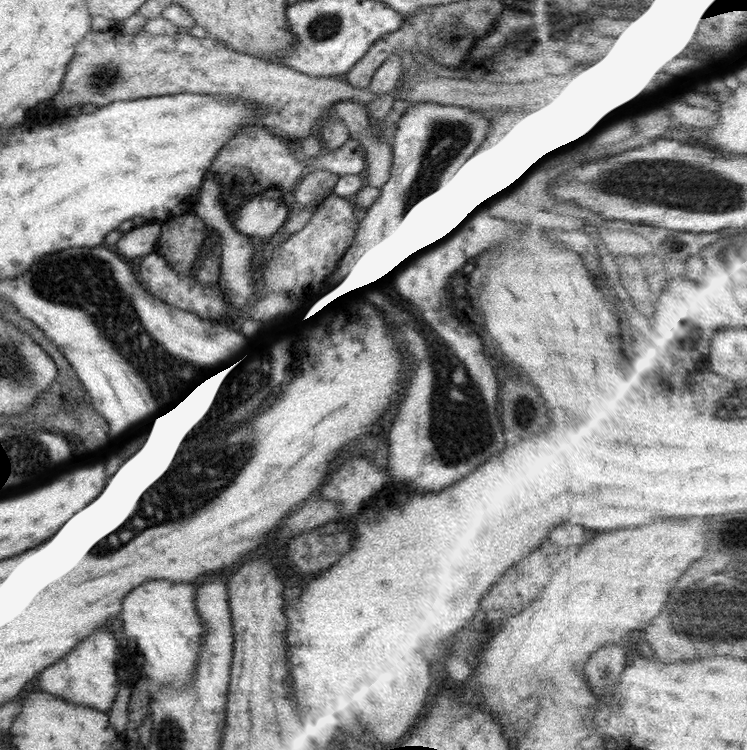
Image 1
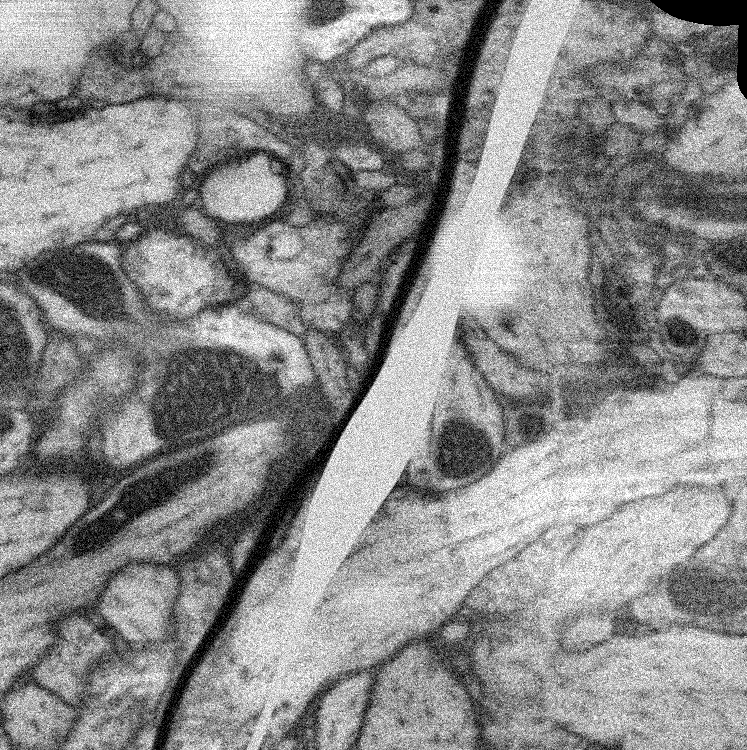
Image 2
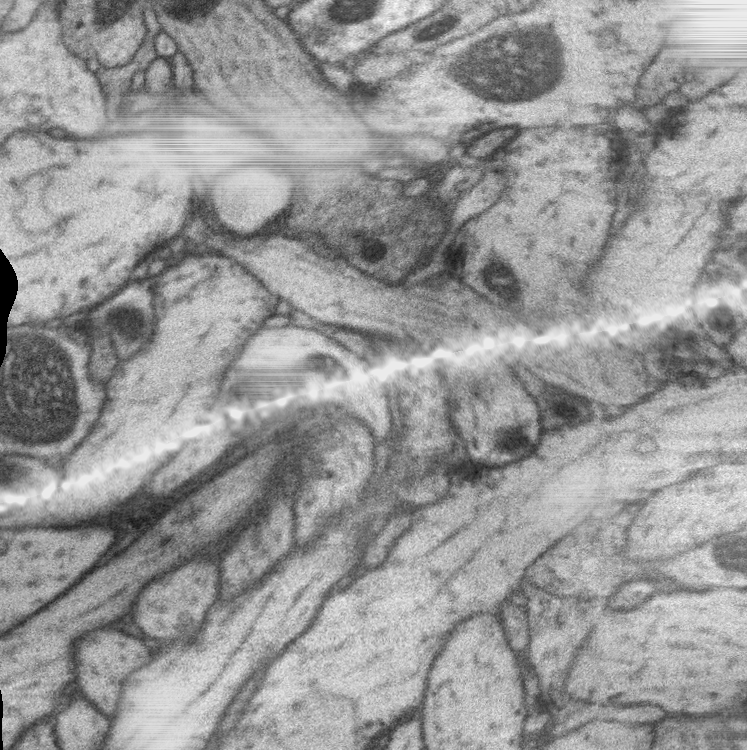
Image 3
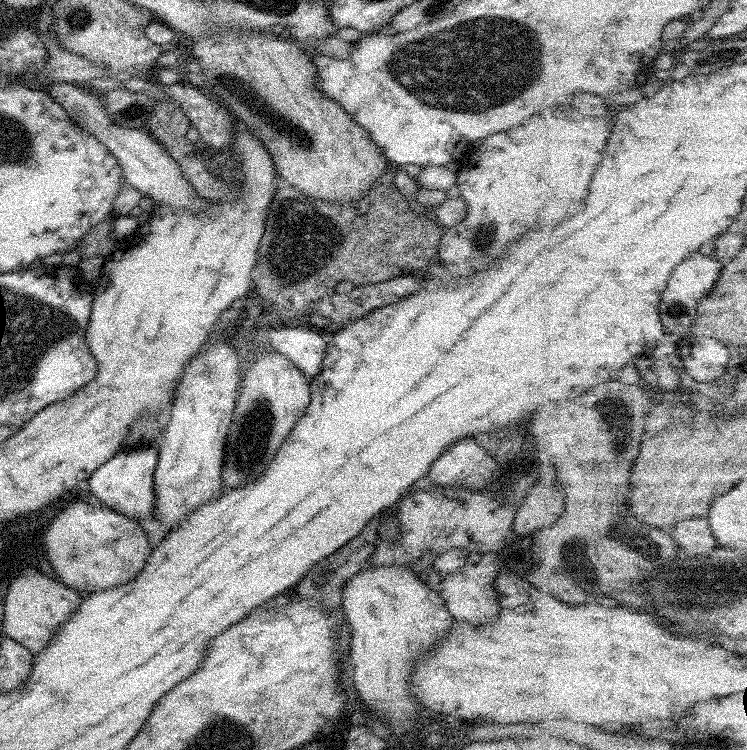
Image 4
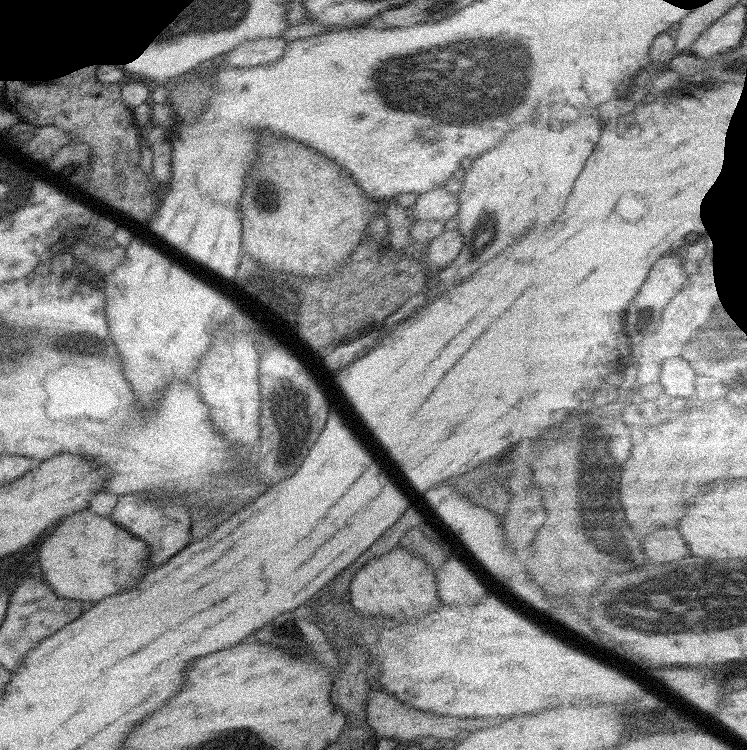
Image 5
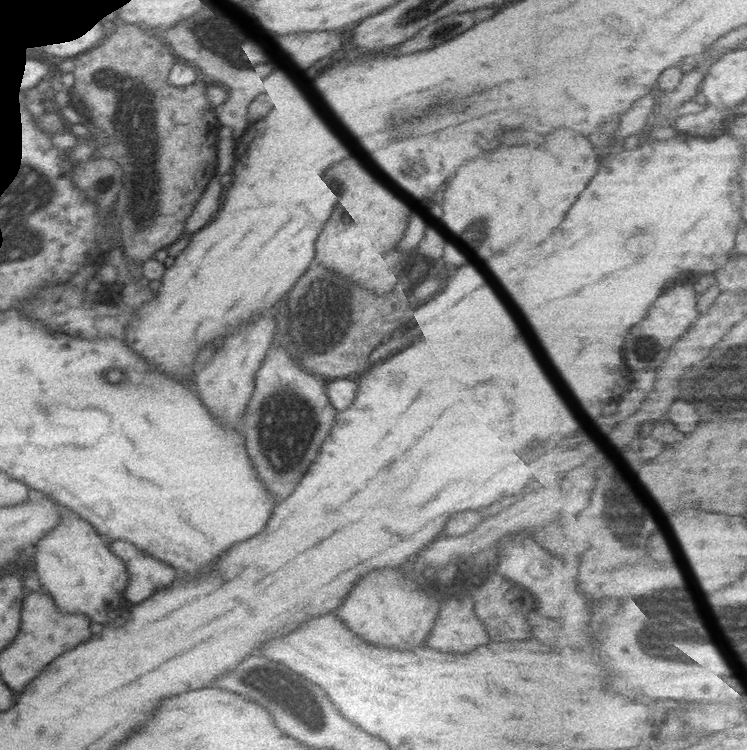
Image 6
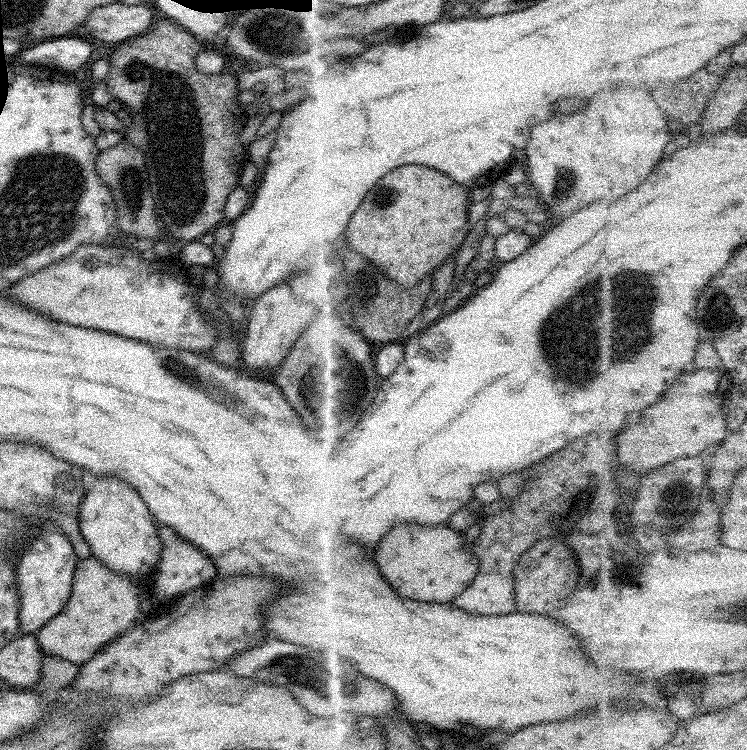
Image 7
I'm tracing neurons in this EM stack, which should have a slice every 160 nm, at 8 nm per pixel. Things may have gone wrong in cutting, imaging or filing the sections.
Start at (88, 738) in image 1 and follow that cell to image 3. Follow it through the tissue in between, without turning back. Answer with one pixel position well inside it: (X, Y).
(79, 729)

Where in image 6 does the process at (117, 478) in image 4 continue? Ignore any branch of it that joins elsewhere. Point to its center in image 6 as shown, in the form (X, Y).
(146, 574)

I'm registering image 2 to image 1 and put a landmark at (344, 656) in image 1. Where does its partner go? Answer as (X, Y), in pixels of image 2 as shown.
(324, 636)

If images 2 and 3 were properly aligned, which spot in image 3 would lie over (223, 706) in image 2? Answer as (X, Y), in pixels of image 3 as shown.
(299, 725)

